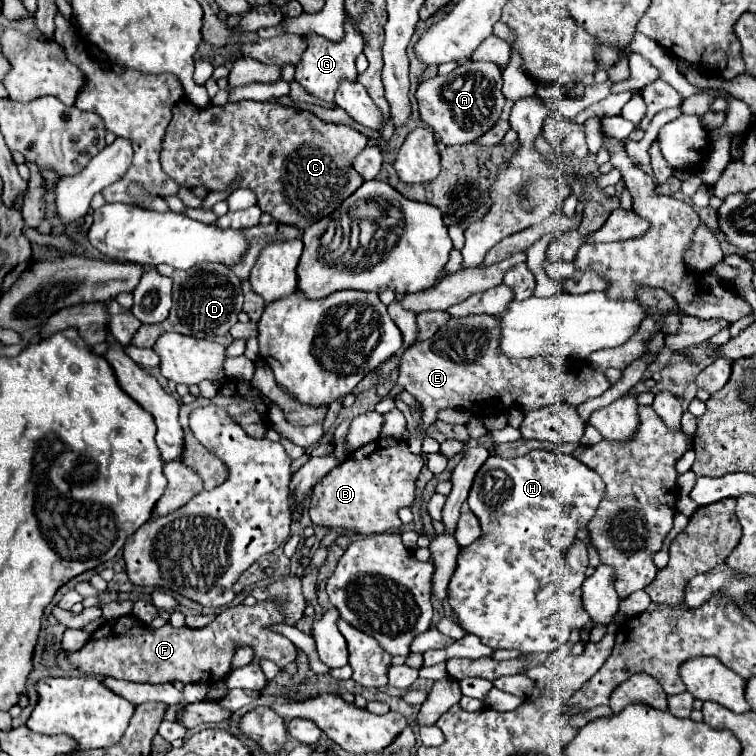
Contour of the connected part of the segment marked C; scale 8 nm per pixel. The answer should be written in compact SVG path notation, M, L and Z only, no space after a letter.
M181 100L175 104L173 108L173 120L171 124L167 126L167 134L165 134L165 140L163 140L163 152L161 152L161 166L165 170L165 174L169 174L173 180L177 180L179 186L183 188L195 188L195 186L205 186L209 190L227 190L231 186L233 180L241 180L241 186L243 188L249 188L257 194L257 206L271 214L277 222L281 224L289 224L289 226L297 226L297 228L307 228L311 224L315 224L317 220L329 216L333 210L337 210L341 206L341 202L345 198L349 198L361 184L363 184L363 178L355 172L355 168L351 166L351 160L367 146L367 136L363 136L361 132L357 132L355 128L351 126L345 126L345 124L333 124L333 122L325 122L321 118L317 118L315 114L307 112L307 110L297 110L297 108L285 108L273 100L263 100L263 102L237 102L237 104L225 104L223 108L219 106L213 106L209 104L207 108L197 108L195 104L189 104L189 100Z

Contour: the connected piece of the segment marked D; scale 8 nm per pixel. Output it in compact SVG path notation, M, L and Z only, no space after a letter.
M165 264L157 266L159 274L169 276L175 282L175 302L169 312L169 318L155 326L141 326L133 336L135 346L153 348L157 338L165 332L179 332L193 338L217 338L225 336L229 328L237 322L237 314L243 306L241 280L223 264L199 264L189 270L175 270Z

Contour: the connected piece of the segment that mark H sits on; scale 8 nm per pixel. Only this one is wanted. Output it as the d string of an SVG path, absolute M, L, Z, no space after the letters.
M533 450L525 456L517 456L517 458L501 458L501 456L489 456L483 464L483 468L477 472L475 476L475 482L471 486L471 492L469 492L469 506L473 510L473 514L479 518L481 522L481 528L483 528L483 536L479 540L475 540L475 544L467 546L467 548L461 548L461 554L457 558L457 568L455 568L455 574L449 582L449 602L455 610L455 616L459 620L459 624L469 632L469 634L475 634L481 638L481 642L485 646L491 646L491 648L515 648L519 650L521 654L549 654L553 650L557 650L561 644L565 644L569 640L569 632L571 632L571 624L573 624L573 618L575 618L575 606L569 602L569 598L559 598L563 596L561 592L543 592L543 574L555 574L559 572L559 566L561 566L561 554L567 552L567 548L575 542L575 532L579 528L585 528L589 524L589 520L593 518L593 512L597 510L601 498L605 496L605 484L601 480L601 476L597 476L597 472L593 472L591 468L587 468L585 464L577 462L573 456L559 456L559 454L553 454L553 452L547 452L547 450Z

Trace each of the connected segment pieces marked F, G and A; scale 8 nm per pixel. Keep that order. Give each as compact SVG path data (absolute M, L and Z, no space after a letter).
M275 602L227 608L205 628L173 628L171 624L165 624L163 628L153 630L139 624L133 616L123 616L105 622L93 632L91 640L79 652L67 652L67 658L79 668L79 672L89 676L113 676L127 682L147 684L163 684L171 680L179 680L183 684L205 682L213 686L229 674L233 654L243 644L253 646L255 664L259 664L261 658L275 662L279 668L293 662L293 642L267 628L277 622L283 622L283 610Z
M345 20L345 38L343 42L329 42L317 34L309 34L307 38L309 48L305 50L301 62L297 64L295 70L295 80L313 96L323 98L327 102L335 100L335 92L337 92L337 84L341 80L357 80L357 70L355 70L355 60L357 56L363 52L363 40L361 34L355 30L353 20Z
M465 62L447 76L435 76L419 84L415 94L419 104L419 116L445 146L469 144L483 136L499 120L505 104L501 84L501 70L495 64Z

